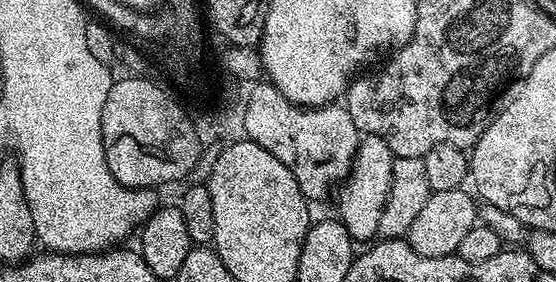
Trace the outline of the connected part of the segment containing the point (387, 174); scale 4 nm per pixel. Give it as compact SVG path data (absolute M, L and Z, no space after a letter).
M364 135L355 151L351 174L343 181L339 192L339 212L337 219L349 230L352 240L371 242L376 239L377 222L381 222L383 208L387 204L387 195L393 178L393 162L389 146L376 136Z

